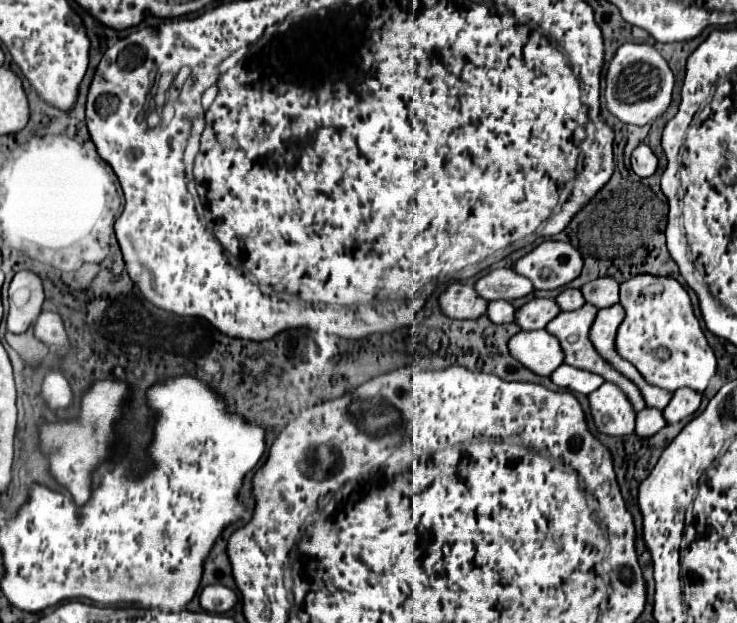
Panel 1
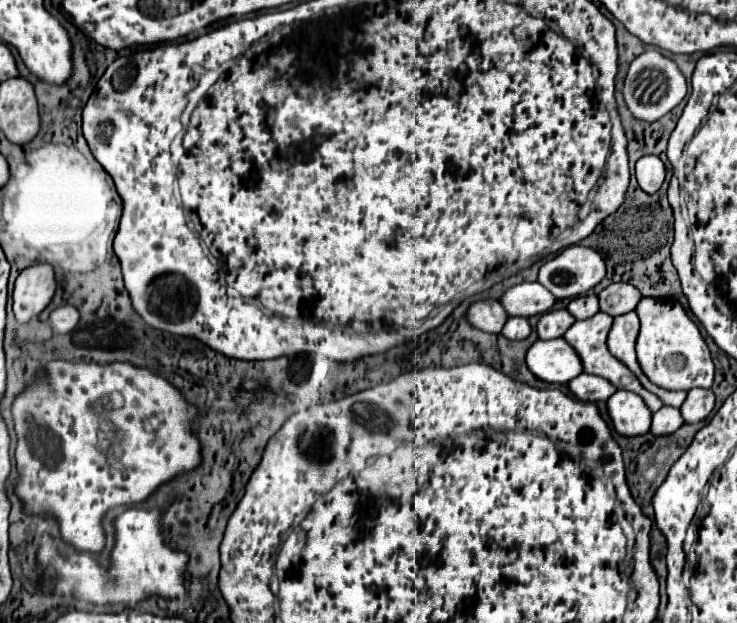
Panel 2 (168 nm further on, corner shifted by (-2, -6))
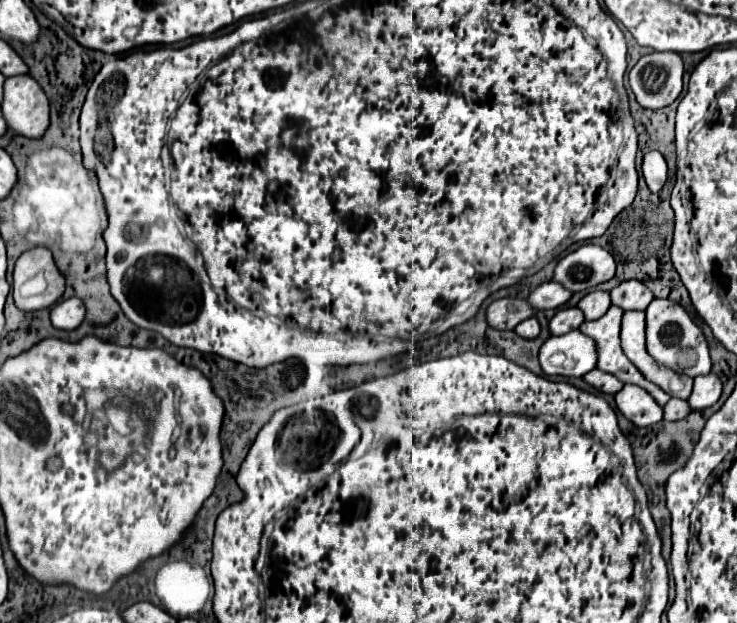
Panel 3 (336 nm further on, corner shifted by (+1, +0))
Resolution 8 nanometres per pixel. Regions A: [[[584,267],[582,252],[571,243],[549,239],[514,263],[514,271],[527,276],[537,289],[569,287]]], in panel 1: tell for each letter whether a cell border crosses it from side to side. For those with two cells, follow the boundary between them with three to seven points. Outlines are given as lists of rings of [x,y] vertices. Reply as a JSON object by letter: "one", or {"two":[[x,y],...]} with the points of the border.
{"A":"one"}

